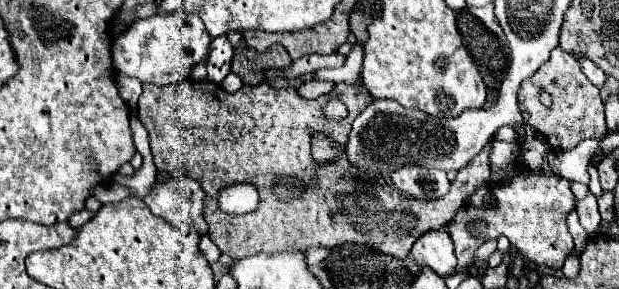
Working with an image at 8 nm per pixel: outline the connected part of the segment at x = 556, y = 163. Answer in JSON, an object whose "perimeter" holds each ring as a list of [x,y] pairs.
{"perimeter":[[[587,139],[581,141],[575,149],[571,151],[553,151],[548,156],[548,163],[552,171],[561,177],[573,182],[581,182],[588,185],[590,176],[587,171],[591,155],[597,151],[601,145],[601,139]]]}

